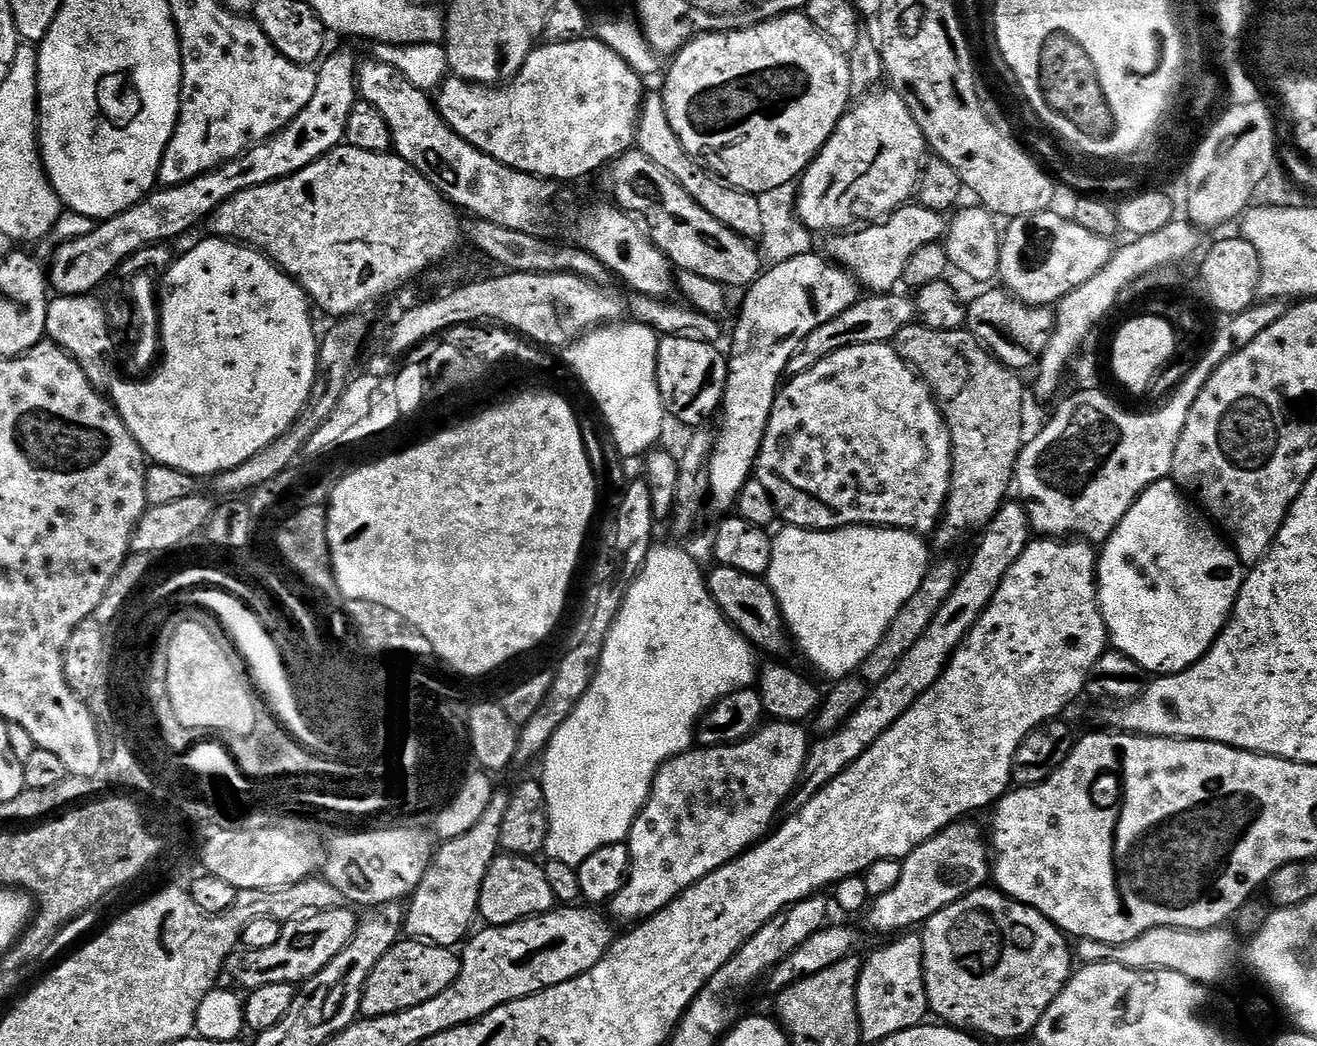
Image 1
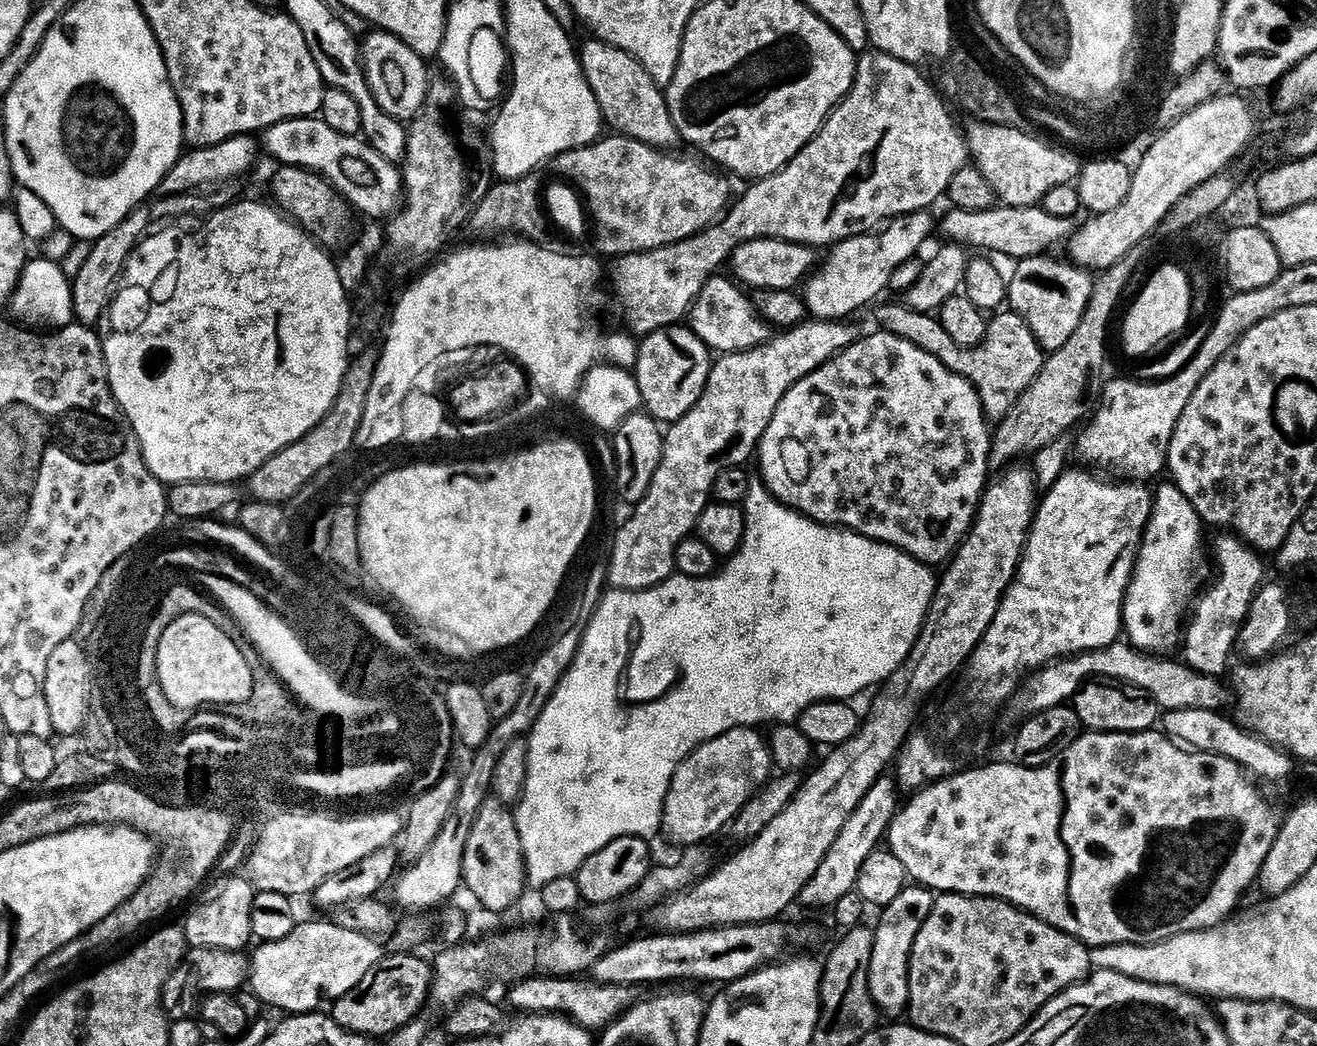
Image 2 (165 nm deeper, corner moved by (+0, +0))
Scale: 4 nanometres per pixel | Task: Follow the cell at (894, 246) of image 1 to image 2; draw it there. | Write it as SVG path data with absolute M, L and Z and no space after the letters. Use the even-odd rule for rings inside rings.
M1008 205L990 206L982 211L962 211L949 209L948 214L939 223L945 241L953 245L978 250L986 254L1008 256L1016 260L1029 260L1045 255L1046 250L1070 240L1076 231L1074 218L1055 218L1046 214L1043 207L1010 207Z

